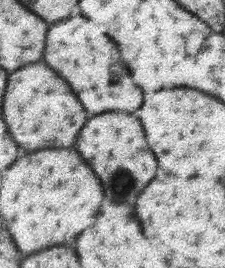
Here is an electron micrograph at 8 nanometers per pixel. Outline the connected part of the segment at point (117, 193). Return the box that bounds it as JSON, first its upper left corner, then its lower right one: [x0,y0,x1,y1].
[78,111,158,203]

